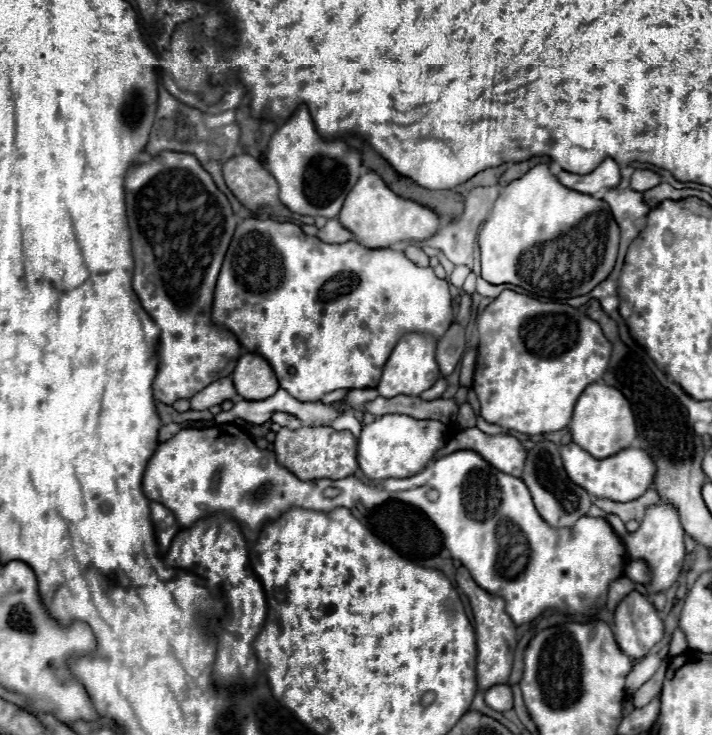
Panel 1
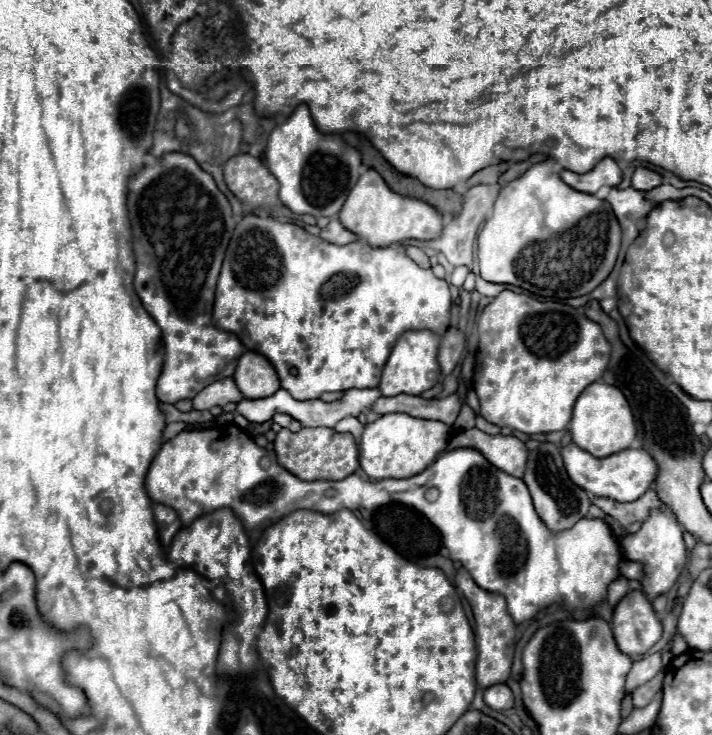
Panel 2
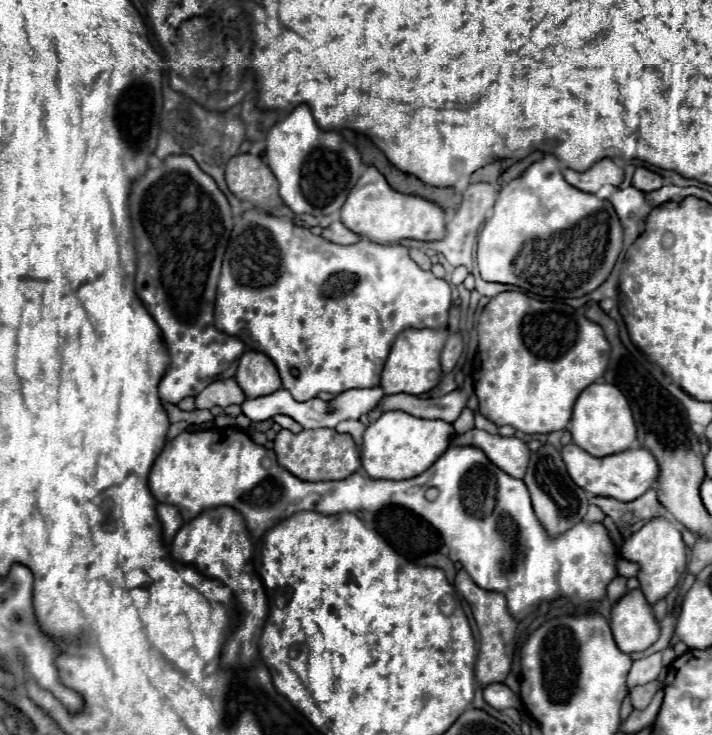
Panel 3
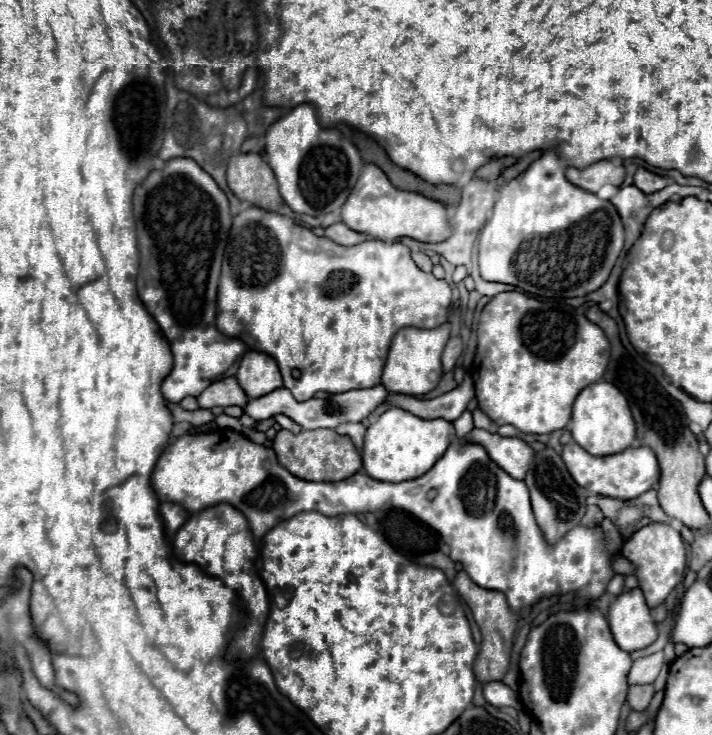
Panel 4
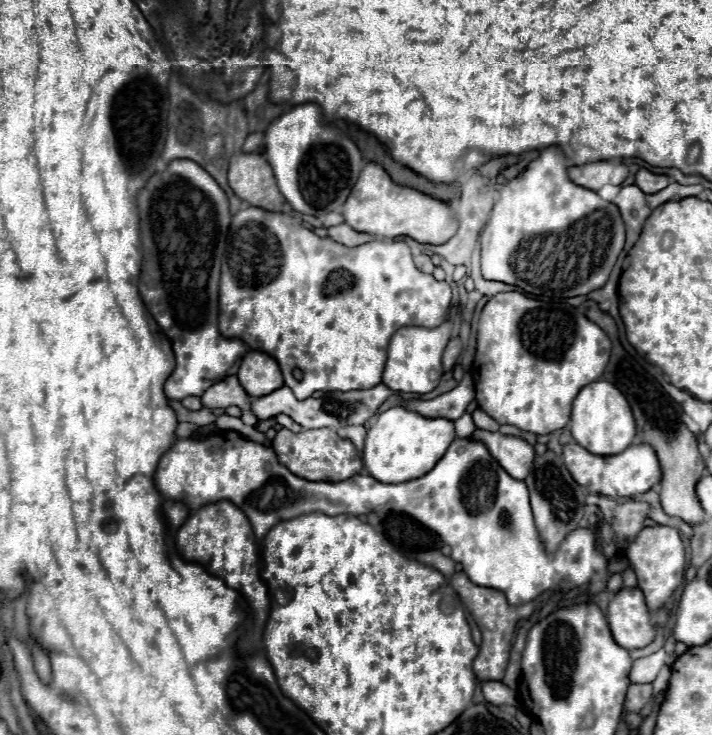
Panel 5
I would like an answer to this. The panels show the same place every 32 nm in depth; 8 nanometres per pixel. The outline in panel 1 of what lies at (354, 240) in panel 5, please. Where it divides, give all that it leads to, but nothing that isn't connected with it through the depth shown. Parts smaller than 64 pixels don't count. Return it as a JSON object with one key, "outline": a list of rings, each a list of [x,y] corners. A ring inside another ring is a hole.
{"outline":[[[330,218],[326,222],[326,226],[322,226],[316,234],[322,242],[330,242],[330,244],[344,244],[350,242],[354,236],[350,236],[350,232],[346,232],[346,228],[342,228],[342,224],[336,218]]]}

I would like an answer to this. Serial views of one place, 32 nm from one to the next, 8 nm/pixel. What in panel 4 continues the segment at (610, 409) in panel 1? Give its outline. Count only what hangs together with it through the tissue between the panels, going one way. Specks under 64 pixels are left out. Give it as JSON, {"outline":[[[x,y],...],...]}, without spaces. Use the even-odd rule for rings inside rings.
{"outline":[[[608,382],[590,384],[578,394],[568,426],[570,426],[574,442],[582,446],[586,452],[590,452],[592,456],[618,454],[630,448],[636,438],[636,424],[634,424],[628,400],[616,386]]]}

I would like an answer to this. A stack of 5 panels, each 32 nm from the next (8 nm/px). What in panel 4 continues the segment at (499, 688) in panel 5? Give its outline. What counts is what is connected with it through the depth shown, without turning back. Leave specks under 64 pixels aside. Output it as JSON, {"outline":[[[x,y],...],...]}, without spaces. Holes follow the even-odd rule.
{"outline":[[[488,682],[484,686],[484,698],[488,704],[496,706],[496,708],[504,708],[504,706],[512,706],[512,708],[518,708],[520,702],[518,702],[518,696],[514,690],[510,690],[506,684],[502,682]]]}

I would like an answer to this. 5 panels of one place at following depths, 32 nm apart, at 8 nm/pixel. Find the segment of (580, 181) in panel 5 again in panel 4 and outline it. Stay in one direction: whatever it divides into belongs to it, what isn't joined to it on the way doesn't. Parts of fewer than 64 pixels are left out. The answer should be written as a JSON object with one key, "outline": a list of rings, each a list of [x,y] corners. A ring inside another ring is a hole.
{"outline":[[[600,160],[584,170],[576,170],[576,168],[566,168],[566,178],[588,192],[598,192],[604,184],[614,184],[620,186],[624,182],[626,170],[624,166],[616,166],[610,160]]]}

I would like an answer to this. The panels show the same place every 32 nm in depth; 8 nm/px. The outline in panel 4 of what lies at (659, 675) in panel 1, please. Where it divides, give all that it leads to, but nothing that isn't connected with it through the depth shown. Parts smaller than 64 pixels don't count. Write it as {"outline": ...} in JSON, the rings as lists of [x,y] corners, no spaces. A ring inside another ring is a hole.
{"outline":[[[642,684],[642,686],[630,686],[628,690],[628,702],[632,710],[646,710],[650,700],[654,696],[654,684]]]}

